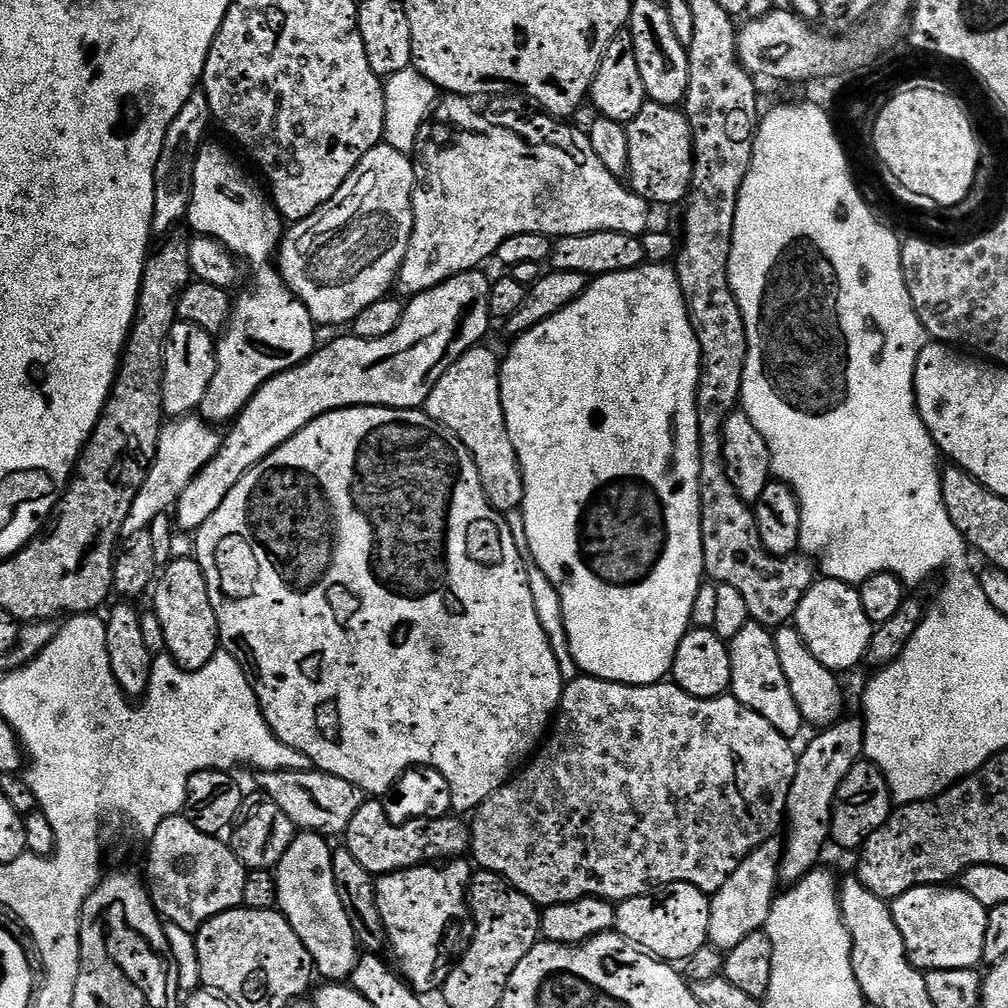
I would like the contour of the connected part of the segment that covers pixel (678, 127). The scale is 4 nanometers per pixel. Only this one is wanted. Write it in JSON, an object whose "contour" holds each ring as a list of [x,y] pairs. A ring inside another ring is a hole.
{"contour":[[[646,102],[642,110],[638,110],[636,119],[626,127],[630,142],[628,176],[631,191],[637,192],[652,206],[679,205],[692,186],[692,128],[688,124],[688,117],[679,107]]]}

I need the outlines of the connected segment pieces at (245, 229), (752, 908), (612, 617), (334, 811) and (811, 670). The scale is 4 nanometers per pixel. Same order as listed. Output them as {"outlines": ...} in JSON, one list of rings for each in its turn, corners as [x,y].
{"outlines":[[[[208,142],[197,154],[186,224],[193,228],[193,233],[212,236],[218,243],[225,244],[237,261],[244,263],[245,260],[252,271],[252,285],[241,294],[240,300],[238,296],[226,331],[216,340],[214,379],[210,382],[210,390],[206,390],[206,398],[202,398],[198,409],[199,415],[213,426],[221,426],[220,424],[224,423],[227,425],[235,421],[261,385],[279,372],[285,372],[287,368],[297,368],[318,347],[318,325],[310,318],[310,310],[306,310],[304,303],[285,286],[284,279],[280,277],[280,269],[274,263],[286,224],[276,211],[275,204],[266,195],[265,189],[261,185],[260,188],[232,161],[232,156],[226,149]]],[[[773,838],[762,842],[745,860],[726,878],[726,883],[711,893],[710,899],[710,930],[708,944],[720,952],[728,953],[734,946],[748,937],[749,934],[761,931],[770,918],[772,902],[778,895],[778,881],[780,880],[780,858],[784,854],[783,843]]],[[[671,263],[649,264],[597,276],[588,289],[570,306],[558,310],[546,322],[511,341],[508,357],[500,366],[500,393],[506,430],[518,454],[524,475],[522,519],[524,533],[534,562],[555,586],[562,602],[570,654],[577,669],[585,676],[597,676],[615,684],[658,684],[671,673],[674,654],[682,638],[690,630],[694,598],[705,579],[702,554],[702,522],[700,521],[700,435],[696,391],[700,385],[700,347],[688,317],[682,286]]],[[[319,770],[260,772],[258,778],[258,788],[267,796],[267,803],[278,806],[297,829],[317,832],[325,838],[343,837],[366,799],[366,793],[354,786],[354,782],[346,782],[346,778]]],[[[781,626],[775,629],[778,662],[782,662],[782,674],[786,674],[786,682],[790,682],[790,694],[794,694],[794,702],[798,702],[798,710],[802,710],[805,725],[813,729],[823,730],[845,715],[844,696],[840,693],[837,673],[830,671],[805,646],[804,639],[794,626]]]]}

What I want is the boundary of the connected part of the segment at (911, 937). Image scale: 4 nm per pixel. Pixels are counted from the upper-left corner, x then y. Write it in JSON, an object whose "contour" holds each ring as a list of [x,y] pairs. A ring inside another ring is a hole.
{"contour":[[[924,885],[891,901],[892,917],[902,934],[909,962],[920,971],[976,968],[982,962],[988,909],[956,886]]]}

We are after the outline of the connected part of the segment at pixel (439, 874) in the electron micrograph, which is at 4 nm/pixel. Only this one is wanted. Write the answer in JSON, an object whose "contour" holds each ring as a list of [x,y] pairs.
{"contour":[[[453,858],[447,862],[429,862],[427,864],[420,864],[416,868],[403,868],[401,872],[388,872],[375,881],[376,904],[381,914],[381,922],[384,924],[387,947],[390,950],[392,947],[392,956],[396,959],[397,964],[395,964],[395,967],[398,969],[399,975],[402,977],[404,983],[417,994],[425,994],[424,992],[439,993],[443,989],[449,972],[452,971],[452,965],[464,955],[464,951],[468,949],[472,941],[474,925],[472,924],[472,917],[468,907],[468,886],[472,882],[474,868],[471,863],[468,865],[466,861],[467,859],[464,858]]]}

